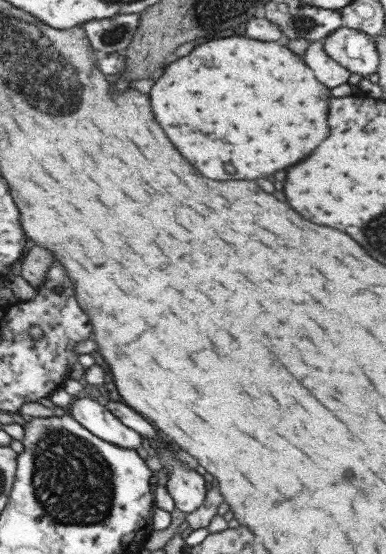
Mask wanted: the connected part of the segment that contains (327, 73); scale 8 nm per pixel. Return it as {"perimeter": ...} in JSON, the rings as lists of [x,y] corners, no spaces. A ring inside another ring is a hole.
{"perimeter":[[[324,39],[310,41],[304,52],[304,61],[316,73],[318,81],[330,89],[346,84],[351,75],[347,70],[341,70],[339,63],[324,51]]]}

